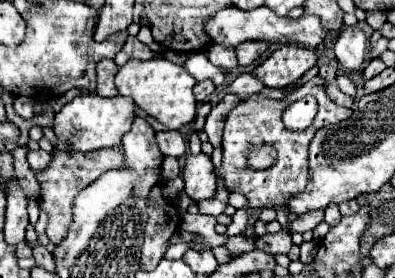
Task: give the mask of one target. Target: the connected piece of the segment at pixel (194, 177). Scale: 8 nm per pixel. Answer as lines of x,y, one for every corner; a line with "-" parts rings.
205,153
189,155
183,167
183,181
185,181
185,193
195,203
203,199
213,199
217,191
217,179
211,157

